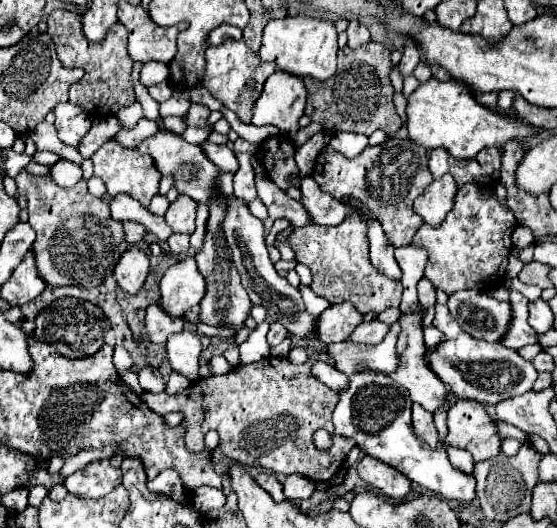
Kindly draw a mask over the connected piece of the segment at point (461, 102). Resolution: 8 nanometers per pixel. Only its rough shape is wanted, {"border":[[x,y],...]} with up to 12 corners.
{"border":[[430,77],[406,129],[426,149],[472,159],[540,129],[482,107],[468,85]]}

